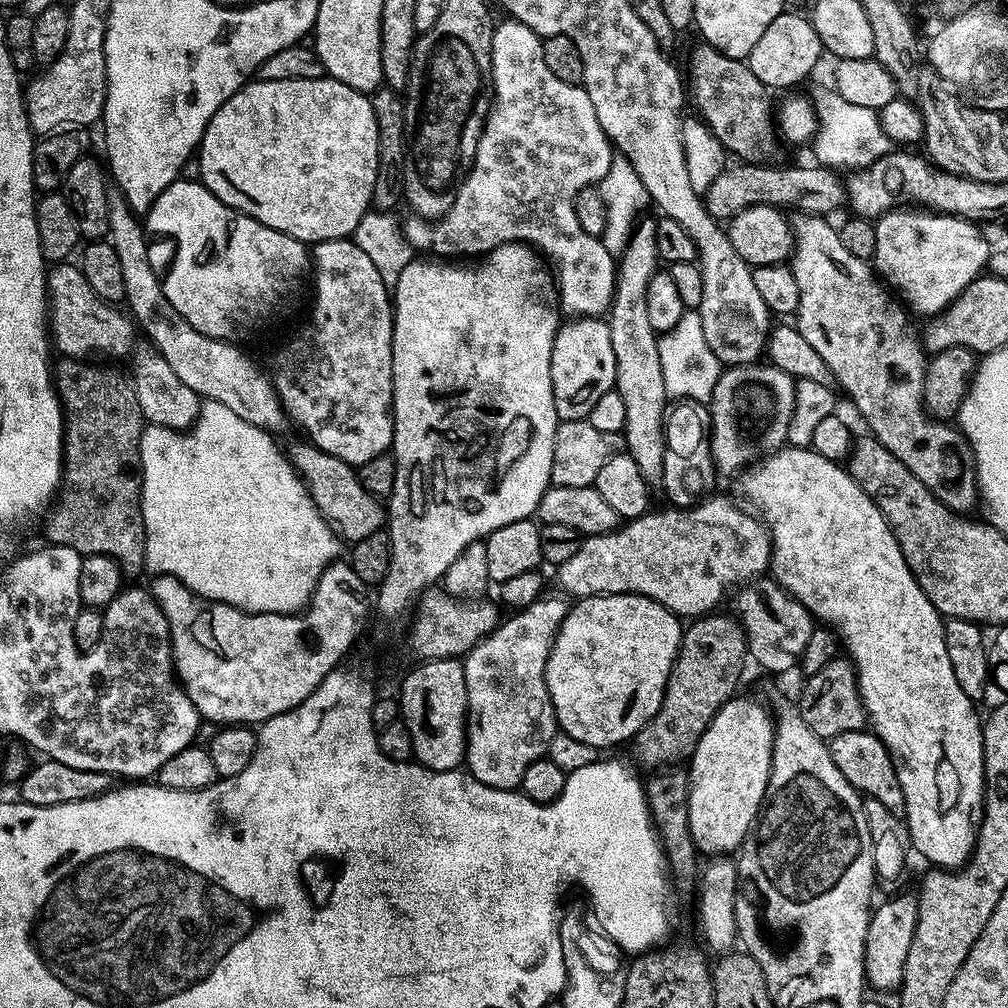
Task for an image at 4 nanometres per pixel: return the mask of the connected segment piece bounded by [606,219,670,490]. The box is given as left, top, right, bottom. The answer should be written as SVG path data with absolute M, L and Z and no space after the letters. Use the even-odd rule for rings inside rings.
M651 219L643 220L635 225L632 239L619 259L610 315L606 323L610 330L610 342L614 346L614 390L622 394L622 402L626 402L626 426L622 433L624 446L628 456L634 458L638 470L642 470L642 478L646 478L649 489L660 490L664 487L666 466L664 418L670 397L666 390L666 378L662 378L662 358L658 358L658 332L650 326L650 314L646 314L646 286L658 270L656 225Z

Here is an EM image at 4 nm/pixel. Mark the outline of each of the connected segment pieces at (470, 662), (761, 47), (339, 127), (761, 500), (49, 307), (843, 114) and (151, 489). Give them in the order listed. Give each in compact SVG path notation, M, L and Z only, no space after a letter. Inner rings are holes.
M539 598L533 604L521 607L517 616L497 627L495 632L485 637L463 657L468 691L468 751L467 771L478 782L491 788L519 789L526 770L536 760L545 759L550 742L558 731L552 699L546 686L544 670L556 629L569 610L567 603L560 600Z
M785 10L778 14L778 18L774 18L774 22L770 22L770 26L766 26L766 30L762 33L762 38L758 38L754 50L750 50L750 54L746 57L746 63L750 70L754 70L754 74L758 77L758 82L762 82L769 90L776 88L788 88L784 90L792 90L795 84L800 84L812 71L816 68L820 56L825 55L824 43L818 38L818 34L814 30L811 19L807 15L799 16L796 12Z
M327 75L318 78L298 78L297 80L253 79L236 91L218 110L218 114L214 114L214 118L210 118L204 136L200 140L198 160L199 156L199 179L222 203L233 208L235 212L242 212L290 238L301 240L306 246L315 246L324 240L343 240L351 237L356 231L358 222L373 207L374 182L378 178L378 166L380 165L378 122L374 118L371 99L365 93L354 90Z
M791 446L781 447L779 450L773 451L771 454L765 455L768 456L765 458L761 464L756 464L752 469L749 470L748 473L745 474L744 477L740 480L740 488L744 491L744 496L749 500L750 503L753 504L754 507L757 508L755 511L758 513L759 519L762 521L767 535L770 537L770 572L774 577L777 585L783 588L785 592L788 593L789 596L794 597L801 606L804 607L813 618L817 621L820 620L827 626L829 629L836 628L835 635L838 637L840 635L840 640L844 643L844 648L848 653L846 653L847 659L850 661L852 667L856 671L856 686L860 693L860 701L864 704L864 714L867 720L867 723L870 725L871 731L876 733L878 739L880 739L885 747L888 748L888 752L892 755L893 760L896 761L896 777L898 778L898 782L902 786L902 794L904 795L904 810L902 813L903 819L906 821L908 826L908 838L913 849L916 848L921 852L922 855L925 856L926 859L930 860L931 865L941 866L946 870L958 870L967 863L969 856L972 854L972 845L974 843L974 816L972 820L972 811L979 809L981 807L983 798L984 798L984 730L982 727L982 716L979 716L976 713L977 705L974 703L971 698L966 694L966 690L962 690L962 686L958 686L958 678L954 678L954 666L950 666L950 654L946 652L946 638L944 637L944 626L945 621L942 619L939 610L933 606L933 604L926 598L926 594L923 590L918 586L918 582L914 578L914 574L910 570L910 566L906 566L906 558L902 554L902 550L898 546L898 542L894 538L894 534L890 530L890 526L886 522L886 518L880 511L878 510L878 506L874 506L874 502L869 498L868 495L864 493L860 489L859 486L852 481L851 476L848 475L847 471L837 461L835 460L827 460L822 454L818 454L817 452L812 451L811 447L807 448L793 448Z
M60 262L55 265L56 268L47 273L46 276L46 328L50 333L51 343L68 358L84 358L87 352L124 352L127 353L133 347L132 328L134 324L127 315L123 316L119 307L108 304L94 290L90 290L90 282L86 282L83 271L76 268L72 262Z
M831 87L824 88L814 96L818 127L810 149L816 155L815 163L833 170L868 168L878 158L893 151L894 141L886 134L880 121L879 111L866 106L854 106L846 102Z
M204 400L201 403L200 413L187 430L163 428L157 424L148 424L145 427L140 439L140 470L142 473L140 505L144 515L144 527L148 529L144 562L149 569L153 568L153 573L182 574L184 582L200 596L206 596L209 600L220 600L223 604L232 604L235 608L242 609L243 612L296 614L313 599L313 593L320 583L321 576L339 557L336 555L340 552L342 540L319 506L316 505L307 483L296 471L291 459L272 440L275 439L272 439L263 429L238 418L238 414L234 414L234 410L230 410L230 406L222 406L222 402L213 400Z

